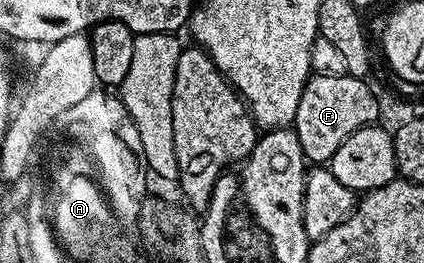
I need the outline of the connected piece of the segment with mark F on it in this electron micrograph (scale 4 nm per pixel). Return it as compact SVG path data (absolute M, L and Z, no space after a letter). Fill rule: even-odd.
M344 73L339 76L313 74L299 96L299 108L295 108L292 129L297 134L306 159L313 164L328 163L335 156L339 144L347 140L362 126L371 126L378 121L381 106L373 90L364 78Z

